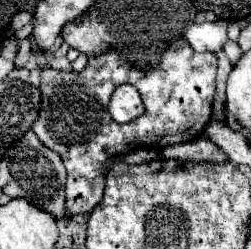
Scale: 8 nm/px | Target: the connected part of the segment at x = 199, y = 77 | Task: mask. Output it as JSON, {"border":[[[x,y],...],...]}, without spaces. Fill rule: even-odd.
{"border":[[[184,39],[182,43],[174,43],[174,47],[168,47],[160,59],[160,65],[146,71],[146,77],[142,77],[138,69],[132,69],[120,55],[114,55],[112,51],[110,55],[100,55],[100,59],[88,59],[88,65],[82,73],[58,71],[46,67],[42,73],[40,91],[42,91],[42,111],[38,123],[34,123],[34,133],[48,149],[56,151],[62,157],[62,163],[67,171],[66,215],[72,217],[76,213],[90,213],[94,205],[102,199],[102,191],[104,191],[102,165],[108,157],[126,153],[128,149],[134,147],[150,147],[158,151],[170,143],[190,141],[200,135],[200,131],[210,121],[210,113],[212,113],[212,97],[216,93],[216,55],[198,53]],[[122,83],[132,83],[142,95],[146,107],[146,111],[140,117],[136,117],[126,125],[118,125],[108,113],[108,101],[112,97],[112,91]]]}

